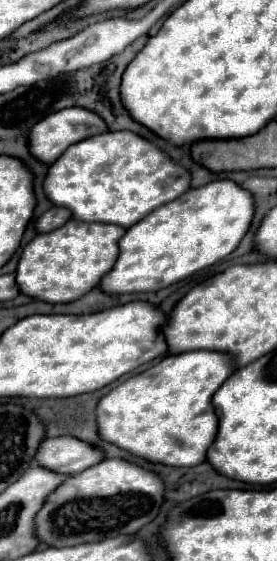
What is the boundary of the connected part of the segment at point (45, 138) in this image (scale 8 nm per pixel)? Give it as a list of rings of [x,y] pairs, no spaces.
[[[70,107],[40,119],[28,131],[28,149],[34,159],[50,165],[62,149],[74,145],[74,141],[84,141],[86,137],[104,133],[104,121],[86,109]]]

